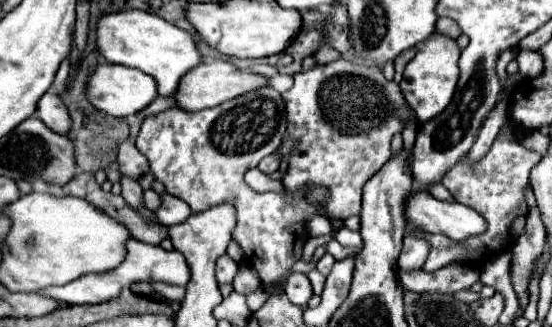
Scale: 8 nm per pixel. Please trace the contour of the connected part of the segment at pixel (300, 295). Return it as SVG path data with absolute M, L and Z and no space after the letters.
M293 273L285 283L285 295L289 297L291 303L295 303L299 307L307 305L307 301L313 295L313 289L311 289L307 275L305 273Z

